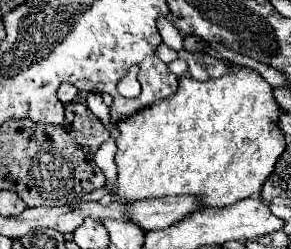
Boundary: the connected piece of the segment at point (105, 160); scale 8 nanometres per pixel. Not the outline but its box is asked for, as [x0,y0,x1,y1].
[69,139,116,205]

